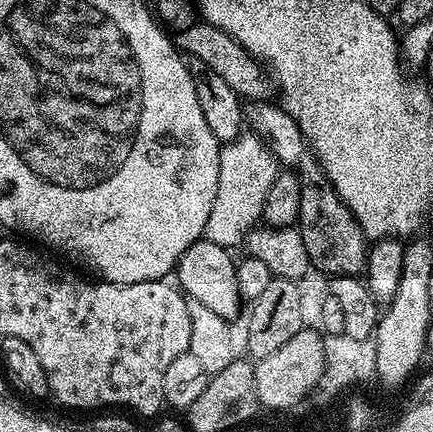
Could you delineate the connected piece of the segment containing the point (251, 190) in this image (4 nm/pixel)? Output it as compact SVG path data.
M244 130L236 139L220 146L220 172L217 180L217 197L213 197L213 209L209 209L209 221L203 230L209 241L228 249L242 244L245 233L262 220L265 196L269 193L269 185L273 185L277 174L277 164L273 153L255 135L255 132Z

